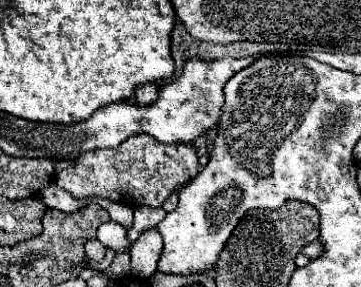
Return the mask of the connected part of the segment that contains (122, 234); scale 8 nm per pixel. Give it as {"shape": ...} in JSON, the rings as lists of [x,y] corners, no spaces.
{"shape":[[[107,221],[107,223],[103,223],[99,229],[97,229],[97,239],[105,245],[105,247],[109,247],[107,249],[107,253],[105,253],[105,259],[99,263],[99,265],[91,265],[91,263],[87,263],[87,256],[85,257],[85,267],[88,269],[99,269],[99,271],[105,271],[111,263],[113,263],[113,259],[115,259],[115,255],[119,253],[119,251],[127,251],[129,249],[129,241],[127,241],[127,229],[125,227],[121,227],[119,223],[113,223],[113,221]]]}

